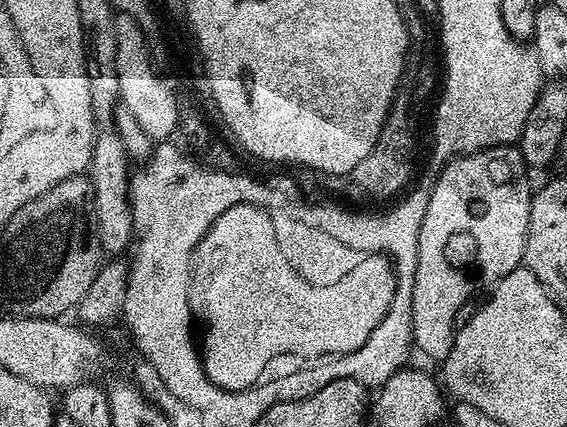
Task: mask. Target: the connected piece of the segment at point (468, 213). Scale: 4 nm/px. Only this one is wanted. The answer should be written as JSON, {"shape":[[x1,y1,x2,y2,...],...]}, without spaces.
{"shape":[[515,146,487,148,483,152,473,152,470,156,460,156,450,161,444,168,447,169,436,178,435,185,430,185,429,188,429,206,425,210,425,222,421,222,421,238,419,239,419,253,417,254,417,274,413,278,414,347,418,349,418,351,420,348,429,359,435,360,435,362,442,362,449,354,449,350,453,350,457,321,460,319,459,311,462,310,463,303,465,303,474,292,481,291,480,293,482,293,484,290,490,289,498,280,505,278,505,274,509,274,514,268,520,267,520,265,524,263,523,255,525,254,525,246,527,245,531,197,533,195,531,180,527,177,527,175,529,175,529,169,526,162,523,161,523,156,519,153,518,147]]}

